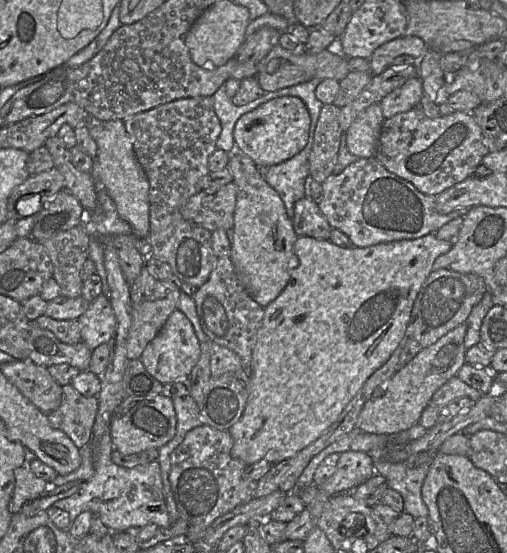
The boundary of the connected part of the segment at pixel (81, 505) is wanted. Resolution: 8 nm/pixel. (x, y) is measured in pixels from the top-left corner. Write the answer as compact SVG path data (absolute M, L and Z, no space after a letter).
M191 395L176 396L172 398L172 402L176 413L176 433L174 437L158 449L159 455L157 460L132 468L119 466L111 459L113 445L110 435L110 422L114 412L105 411L103 415L100 413L96 414L91 439L79 449L82 460L81 465L75 471L67 475L57 475L52 482L47 483L53 487L62 487L70 482L79 482L79 489L75 493L69 497L56 501L53 504L54 507L69 513L70 526L74 519L83 511L91 511L93 514L97 514L101 522L113 533L119 531L135 533L136 530L149 524L157 524L162 527L171 526L171 519L166 507L163 492L163 483L170 483L170 456L173 450L183 441L188 431L203 424L201 421L199 406Z

